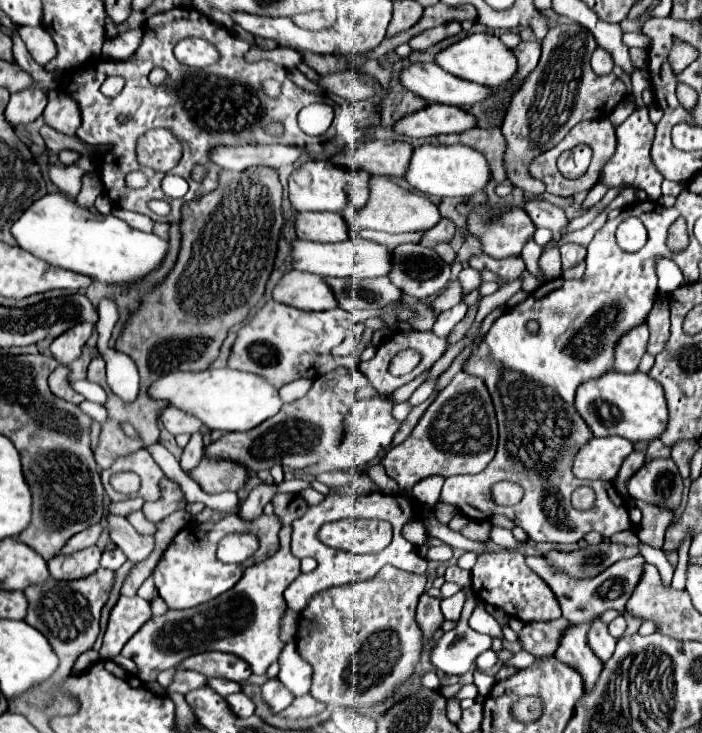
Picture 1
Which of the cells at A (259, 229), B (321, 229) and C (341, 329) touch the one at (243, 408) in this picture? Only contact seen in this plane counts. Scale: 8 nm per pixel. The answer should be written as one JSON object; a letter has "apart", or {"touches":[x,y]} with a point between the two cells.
{"A":{"touches":[166,374]},"B":"apart","C":{"touches":[256,375]}}

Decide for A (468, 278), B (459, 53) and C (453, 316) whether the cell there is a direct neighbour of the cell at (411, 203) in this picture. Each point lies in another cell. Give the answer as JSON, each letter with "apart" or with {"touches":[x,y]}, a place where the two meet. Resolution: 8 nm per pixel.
{"A":"apart","B":"apart","C":"apart"}

